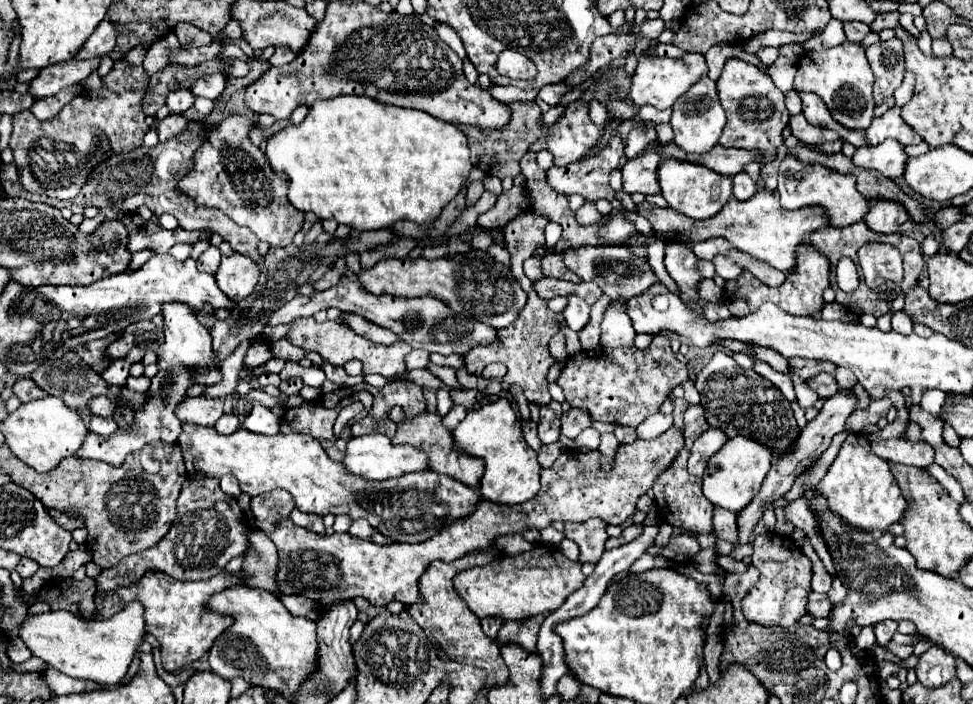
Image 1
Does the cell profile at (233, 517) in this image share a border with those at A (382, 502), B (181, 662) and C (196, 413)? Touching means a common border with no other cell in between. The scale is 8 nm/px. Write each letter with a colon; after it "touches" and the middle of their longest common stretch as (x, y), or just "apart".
A: touches (204, 476)
B: touches (189, 581)
C: apart

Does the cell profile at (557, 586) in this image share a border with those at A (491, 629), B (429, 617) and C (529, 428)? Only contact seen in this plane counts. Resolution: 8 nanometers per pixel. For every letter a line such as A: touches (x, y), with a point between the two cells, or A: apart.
A: touches (493, 616)
B: touches (458, 593)
C: apart

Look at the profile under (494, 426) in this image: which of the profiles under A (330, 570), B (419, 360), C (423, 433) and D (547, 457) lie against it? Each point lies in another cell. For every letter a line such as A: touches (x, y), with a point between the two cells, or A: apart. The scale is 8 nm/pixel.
A: touches (521, 502)
B: apart
C: touches (471, 457)
D: touches (538, 461)

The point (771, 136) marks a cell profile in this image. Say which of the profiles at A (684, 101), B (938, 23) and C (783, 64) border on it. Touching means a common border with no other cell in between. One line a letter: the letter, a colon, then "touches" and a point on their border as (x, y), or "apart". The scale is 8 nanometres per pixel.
A: touches (723, 109)
B: apart
C: touches (774, 83)

